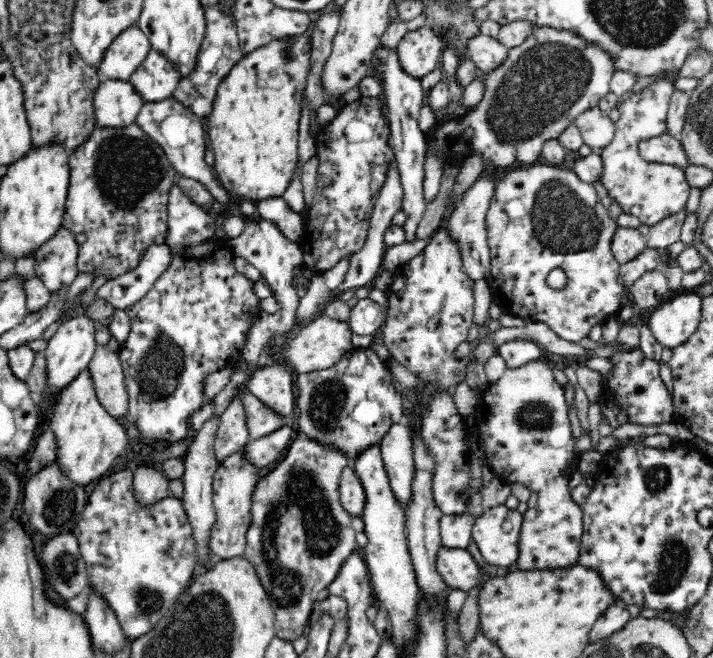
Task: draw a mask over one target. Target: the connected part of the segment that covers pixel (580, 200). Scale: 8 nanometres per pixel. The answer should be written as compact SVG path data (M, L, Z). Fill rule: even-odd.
M544 162L534 163L533 165L524 165L514 168L506 174L499 176L495 184L495 194L492 196L489 208L486 212L485 223L487 224L487 241L490 247L490 272L486 276L486 281L491 294L491 302L498 304L502 308L503 314L512 314L527 322L544 322L547 324L562 340L568 342L579 342L581 338L588 337L588 333L594 326L600 325L611 315L616 315L619 308L624 303L626 296L626 287L618 284L618 274L621 264L614 258L611 251L611 242L614 232L617 229L617 221L614 221L609 215L601 201L598 200L596 190L590 183L582 182L580 177L572 169L564 170L560 166L548 165ZM555 268L560 268L566 273L566 286L564 288L550 288L547 283L547 276Z

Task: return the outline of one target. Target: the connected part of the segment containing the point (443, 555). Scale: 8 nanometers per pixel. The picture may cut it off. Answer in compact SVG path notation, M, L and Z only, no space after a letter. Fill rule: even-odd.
M440 547L436 566L449 590L463 590L468 594L481 581L482 569L468 550Z

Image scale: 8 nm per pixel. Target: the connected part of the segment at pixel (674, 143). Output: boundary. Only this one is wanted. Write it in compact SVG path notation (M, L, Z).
M668 133L639 142L638 150L645 161L656 163L658 166L681 170L688 165L686 153L684 153L679 139Z

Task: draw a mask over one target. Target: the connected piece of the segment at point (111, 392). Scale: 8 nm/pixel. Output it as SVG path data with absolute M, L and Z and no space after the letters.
M97 344L87 369L100 405L107 414L122 420L127 414L129 399L118 351L107 344Z

